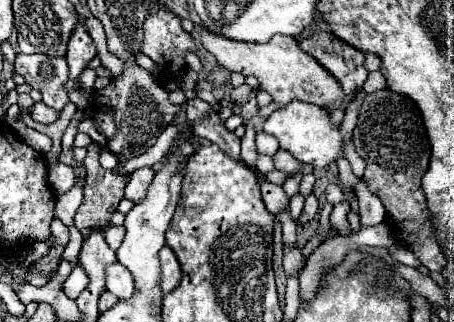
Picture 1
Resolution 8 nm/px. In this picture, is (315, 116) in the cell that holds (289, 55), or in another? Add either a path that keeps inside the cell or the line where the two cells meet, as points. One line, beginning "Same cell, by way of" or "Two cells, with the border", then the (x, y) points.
Two cells, with the border (279, 109), (285, 108), (287, 104), (290, 104), (295, 100), (308, 102), (309, 104), (316, 104), (317, 106), (324, 107)

